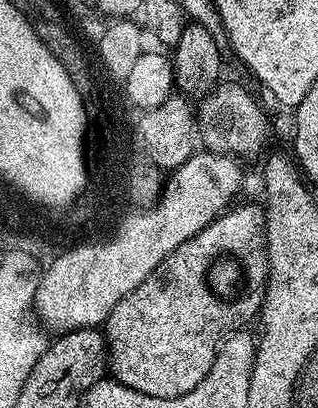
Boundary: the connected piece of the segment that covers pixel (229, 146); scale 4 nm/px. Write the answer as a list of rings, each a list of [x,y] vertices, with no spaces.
[[[221,82],[216,85],[214,91],[203,99],[204,106],[198,110],[198,136],[203,147],[211,152],[223,152],[225,156],[256,156],[264,148],[268,140],[268,116],[264,108],[243,88],[240,84],[227,84]]]

